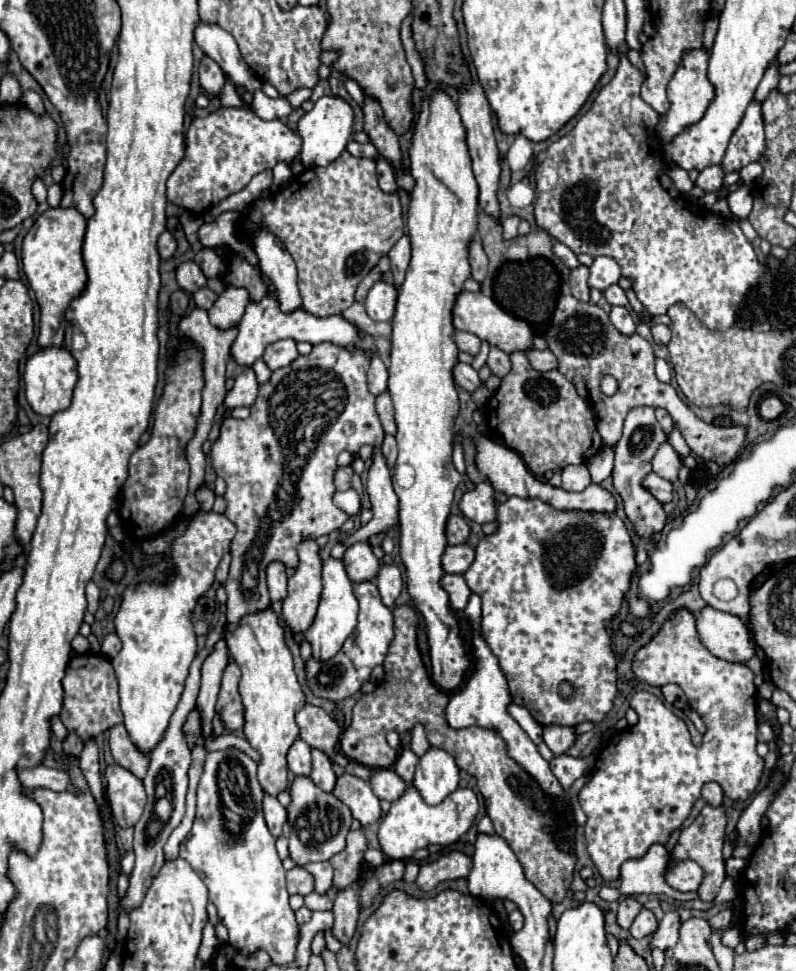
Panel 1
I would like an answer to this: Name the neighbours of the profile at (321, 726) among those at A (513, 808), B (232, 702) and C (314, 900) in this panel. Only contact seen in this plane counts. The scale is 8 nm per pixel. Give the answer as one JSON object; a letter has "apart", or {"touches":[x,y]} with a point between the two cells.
{"A":{"touches":[338,745]},"B":"apart","C":"apart"}

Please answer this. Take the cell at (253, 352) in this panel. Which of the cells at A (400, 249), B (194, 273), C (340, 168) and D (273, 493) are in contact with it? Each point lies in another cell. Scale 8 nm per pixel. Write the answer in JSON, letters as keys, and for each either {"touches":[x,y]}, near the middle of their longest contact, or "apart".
{"A":"apart","B":"apart","C":{"touches":[319,316]},"D":{"touches":[333,344]}}

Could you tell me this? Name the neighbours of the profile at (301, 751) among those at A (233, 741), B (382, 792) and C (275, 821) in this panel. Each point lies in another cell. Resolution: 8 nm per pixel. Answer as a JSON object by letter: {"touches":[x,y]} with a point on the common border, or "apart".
{"A":"apart","B":"apart","C":"apart"}

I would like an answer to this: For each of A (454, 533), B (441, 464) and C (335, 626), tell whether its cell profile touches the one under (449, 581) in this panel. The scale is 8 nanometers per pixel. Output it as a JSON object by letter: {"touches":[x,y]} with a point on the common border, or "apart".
{"A":"apart","B":{"touches":[446,593]},"C":"apart"}

